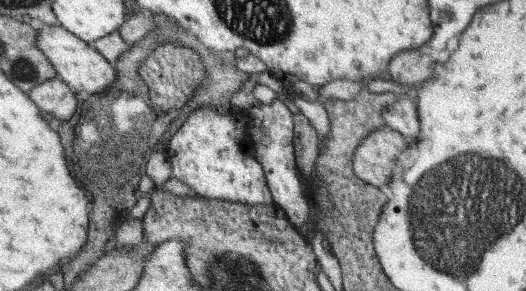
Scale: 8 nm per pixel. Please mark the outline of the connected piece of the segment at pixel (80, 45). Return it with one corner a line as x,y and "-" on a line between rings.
36,21
35,25
37,45
52,62
58,77
71,85
72,89
76,89
77,92
84,89
88,93
100,93
114,87
117,80
116,69
95,46
91,47
87,42
76,37
76,34
70,33
60,25
48,25
40,21

